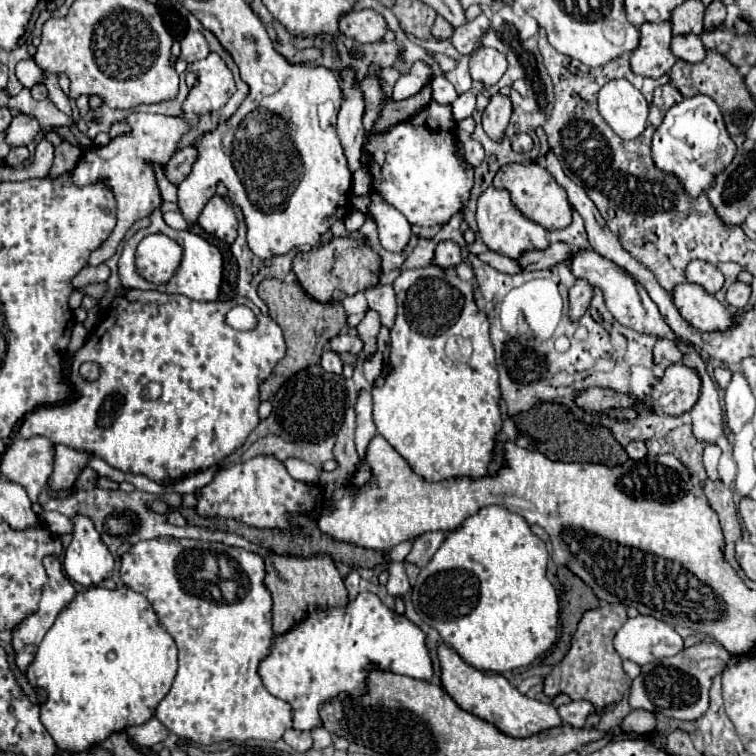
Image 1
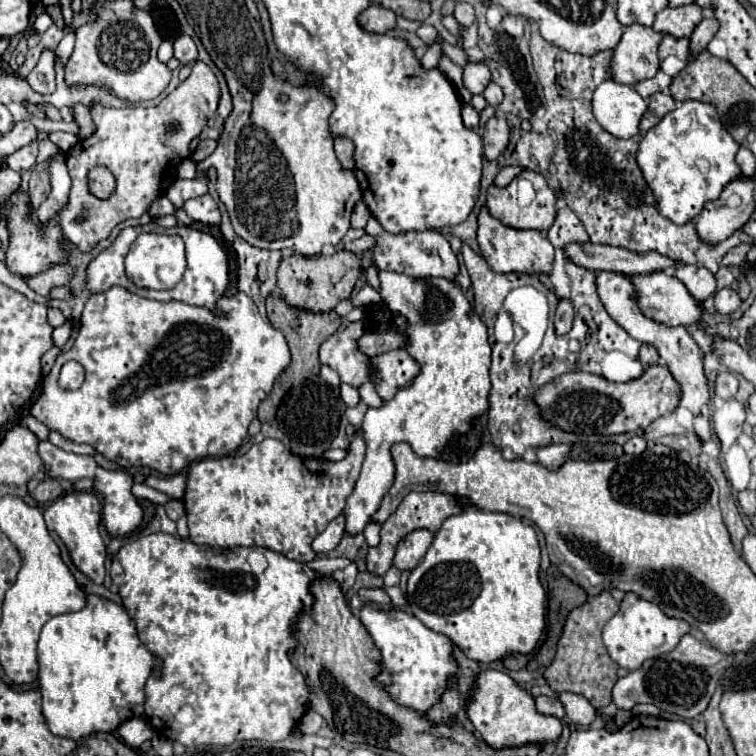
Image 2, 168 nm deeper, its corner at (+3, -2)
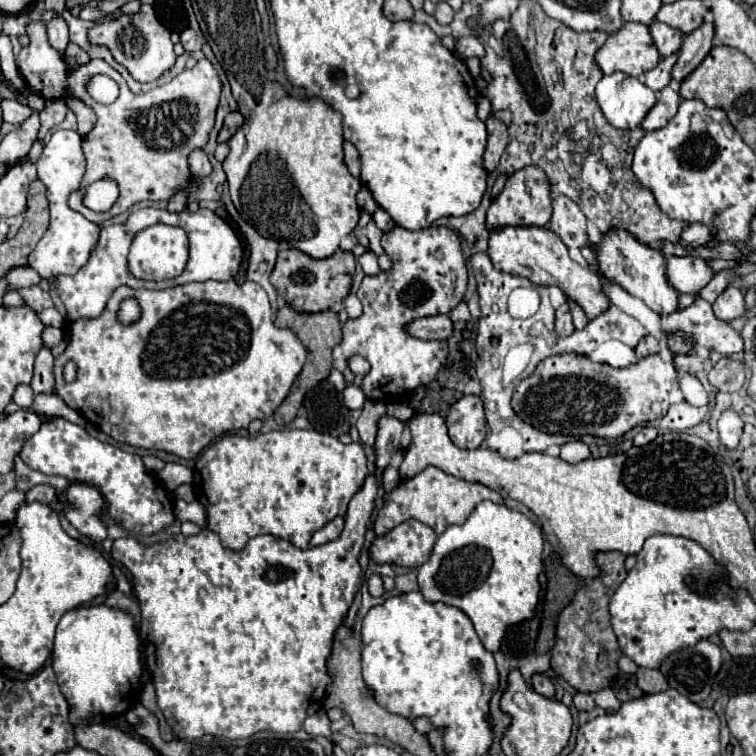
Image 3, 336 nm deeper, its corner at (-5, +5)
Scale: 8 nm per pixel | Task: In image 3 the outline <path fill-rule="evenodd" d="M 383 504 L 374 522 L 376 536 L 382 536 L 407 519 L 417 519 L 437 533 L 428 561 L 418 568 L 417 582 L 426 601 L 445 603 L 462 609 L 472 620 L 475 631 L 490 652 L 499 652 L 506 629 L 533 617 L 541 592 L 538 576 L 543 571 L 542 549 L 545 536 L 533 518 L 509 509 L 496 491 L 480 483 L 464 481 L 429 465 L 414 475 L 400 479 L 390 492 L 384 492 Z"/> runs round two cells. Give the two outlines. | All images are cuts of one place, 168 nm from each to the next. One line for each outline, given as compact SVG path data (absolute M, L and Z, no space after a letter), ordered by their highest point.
M433 465L425 467L414 477L400 479L392 491L384 492L383 498L384 507L378 511L378 516L374 522L376 536L388 533L407 519L417 519L428 527L432 527L439 536L444 533L445 529L448 529L448 526L464 523L478 503L490 500L493 503L504 504L505 500L489 487L480 483L464 481L464 479L444 473Z
M484 500L461 525L450 525L437 536L428 561L418 568L417 582L426 601L445 603L462 609L472 620L475 631L490 652L499 652L506 629L533 617L541 592L538 576L543 571L542 549L545 536L533 518L506 505Z

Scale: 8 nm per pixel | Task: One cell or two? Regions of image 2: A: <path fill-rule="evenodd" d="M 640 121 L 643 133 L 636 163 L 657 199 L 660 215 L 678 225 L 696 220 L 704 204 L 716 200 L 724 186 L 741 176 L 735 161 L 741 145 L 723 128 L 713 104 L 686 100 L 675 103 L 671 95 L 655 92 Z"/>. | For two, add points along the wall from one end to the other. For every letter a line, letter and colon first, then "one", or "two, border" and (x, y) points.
A: two, border (676, 104), (660, 119), (643, 133)

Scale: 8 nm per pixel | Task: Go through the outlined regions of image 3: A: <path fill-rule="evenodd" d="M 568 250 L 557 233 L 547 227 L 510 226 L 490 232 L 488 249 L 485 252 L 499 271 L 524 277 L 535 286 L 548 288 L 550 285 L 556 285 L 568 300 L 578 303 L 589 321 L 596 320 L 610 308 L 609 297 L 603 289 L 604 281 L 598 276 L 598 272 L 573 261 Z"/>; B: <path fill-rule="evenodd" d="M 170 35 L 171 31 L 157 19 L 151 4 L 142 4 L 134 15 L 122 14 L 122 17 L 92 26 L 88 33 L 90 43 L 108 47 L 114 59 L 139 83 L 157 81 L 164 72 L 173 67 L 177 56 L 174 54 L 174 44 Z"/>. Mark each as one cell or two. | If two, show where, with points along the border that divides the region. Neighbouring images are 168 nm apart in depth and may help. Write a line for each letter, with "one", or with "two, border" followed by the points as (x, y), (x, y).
A: one
B: one

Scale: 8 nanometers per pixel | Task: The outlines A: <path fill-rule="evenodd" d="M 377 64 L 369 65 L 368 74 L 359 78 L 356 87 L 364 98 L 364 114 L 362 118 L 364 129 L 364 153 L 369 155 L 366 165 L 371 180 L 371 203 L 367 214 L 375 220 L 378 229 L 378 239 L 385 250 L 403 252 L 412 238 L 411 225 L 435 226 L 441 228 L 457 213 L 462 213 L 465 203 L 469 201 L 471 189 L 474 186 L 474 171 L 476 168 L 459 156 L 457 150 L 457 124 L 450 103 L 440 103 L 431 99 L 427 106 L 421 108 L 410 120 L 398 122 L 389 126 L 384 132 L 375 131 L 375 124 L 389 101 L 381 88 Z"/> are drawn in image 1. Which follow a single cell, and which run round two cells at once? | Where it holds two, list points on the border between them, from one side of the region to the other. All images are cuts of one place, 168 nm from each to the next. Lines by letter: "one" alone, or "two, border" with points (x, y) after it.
A: two, border (371, 192), (373, 191), (388, 204), (392, 205), (411, 224)

